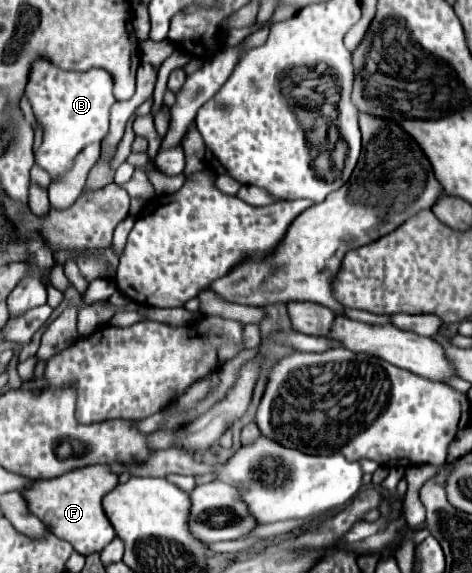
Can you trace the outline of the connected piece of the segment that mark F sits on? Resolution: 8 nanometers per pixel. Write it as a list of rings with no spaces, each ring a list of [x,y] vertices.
[[[100,464],[78,468],[52,480],[34,482],[24,496],[28,500],[30,512],[44,520],[54,536],[70,542],[82,556],[90,556],[94,552],[102,552],[102,548],[116,538],[116,532],[102,508],[102,498],[114,490],[114,486],[118,486],[118,476],[112,474],[108,466]]]

